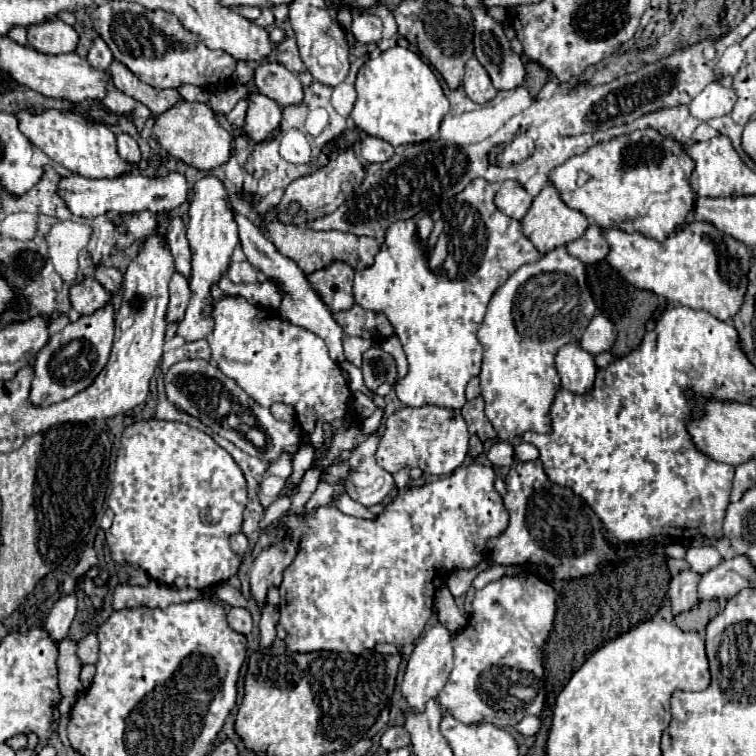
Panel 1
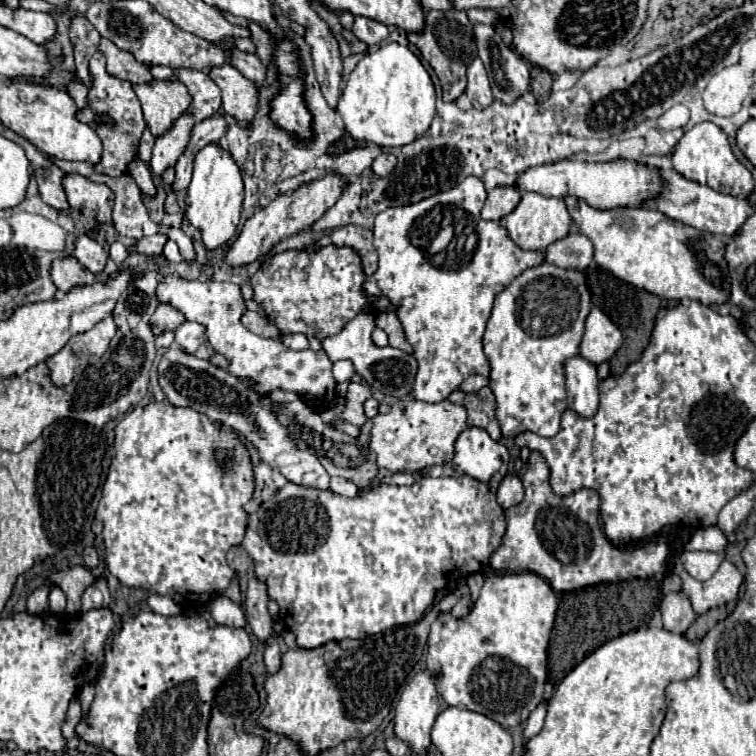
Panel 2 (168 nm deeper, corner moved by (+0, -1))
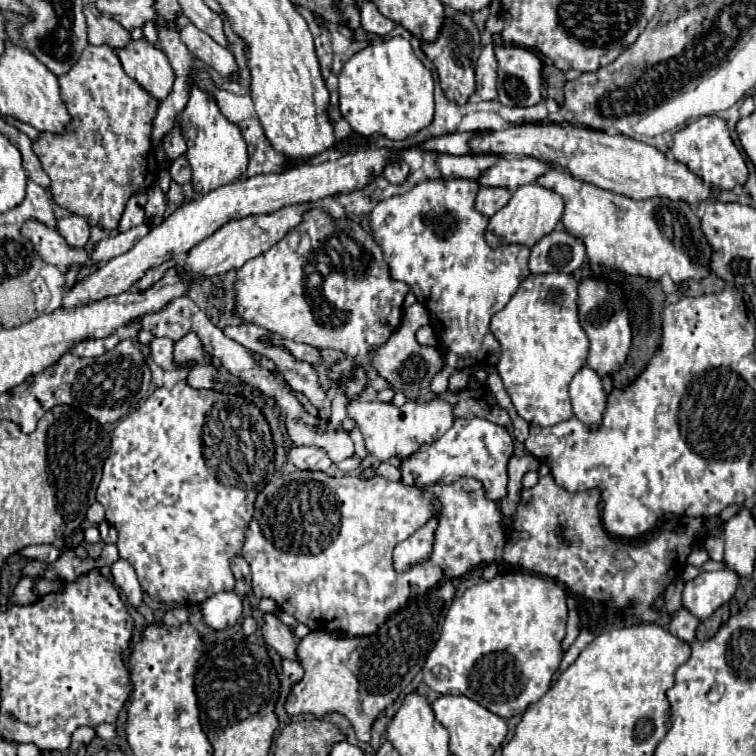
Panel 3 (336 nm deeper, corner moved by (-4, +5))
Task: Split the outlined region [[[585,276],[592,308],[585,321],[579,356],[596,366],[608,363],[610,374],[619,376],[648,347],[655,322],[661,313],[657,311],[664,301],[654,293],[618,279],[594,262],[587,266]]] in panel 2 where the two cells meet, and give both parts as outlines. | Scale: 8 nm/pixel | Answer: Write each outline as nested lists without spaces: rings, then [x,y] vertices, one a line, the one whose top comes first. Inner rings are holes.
[[[594,262],[587,266],[585,276],[591,294],[592,306],[598,306],[602,309],[623,335],[623,344],[617,350],[616,355],[608,362],[610,374],[619,376],[625,372],[629,364],[636,362],[648,347],[655,322],[661,313],[657,313],[657,311],[659,311],[659,307],[664,301],[654,293],[649,293],[618,279],[609,271],[598,267]]]
[[[592,306],[585,321],[579,356],[593,365],[610,362],[623,344],[621,330],[598,306]]]

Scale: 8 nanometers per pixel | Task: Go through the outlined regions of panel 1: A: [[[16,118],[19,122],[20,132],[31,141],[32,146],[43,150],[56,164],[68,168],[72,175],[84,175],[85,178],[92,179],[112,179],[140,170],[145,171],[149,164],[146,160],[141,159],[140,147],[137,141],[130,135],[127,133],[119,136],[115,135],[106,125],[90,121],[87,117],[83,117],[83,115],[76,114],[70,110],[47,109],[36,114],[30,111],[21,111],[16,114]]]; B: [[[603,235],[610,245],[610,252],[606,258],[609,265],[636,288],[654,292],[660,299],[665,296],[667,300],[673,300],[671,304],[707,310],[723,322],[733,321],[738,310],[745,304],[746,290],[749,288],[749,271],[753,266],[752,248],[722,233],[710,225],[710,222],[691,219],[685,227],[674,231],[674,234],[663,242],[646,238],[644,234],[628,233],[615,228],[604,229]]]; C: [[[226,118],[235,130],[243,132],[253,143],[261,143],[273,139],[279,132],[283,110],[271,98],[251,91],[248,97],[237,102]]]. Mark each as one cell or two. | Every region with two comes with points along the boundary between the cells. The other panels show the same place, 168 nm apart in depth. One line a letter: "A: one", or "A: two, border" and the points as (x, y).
A: two, border (117, 135), (117, 152), (127, 161), (136, 162), (141, 160)
B: one
C: two, border (248, 97), (244, 124), (241, 130)

